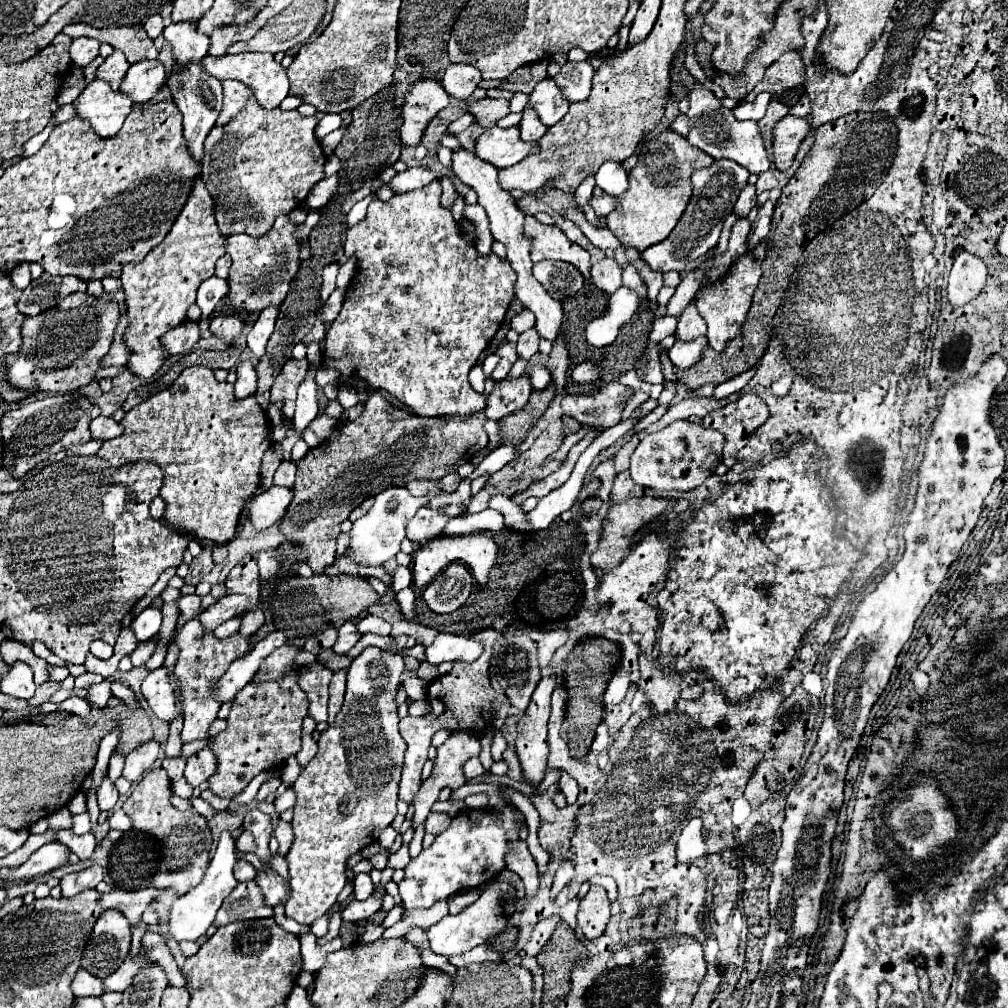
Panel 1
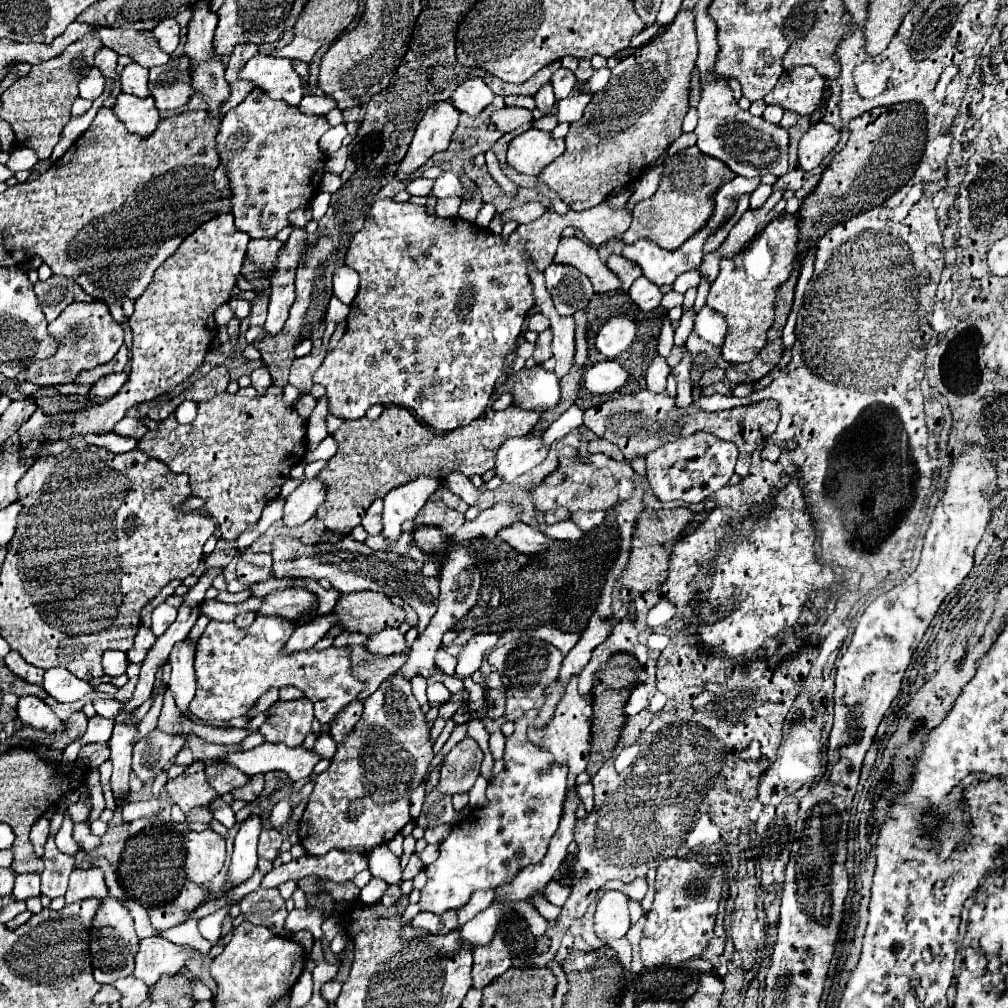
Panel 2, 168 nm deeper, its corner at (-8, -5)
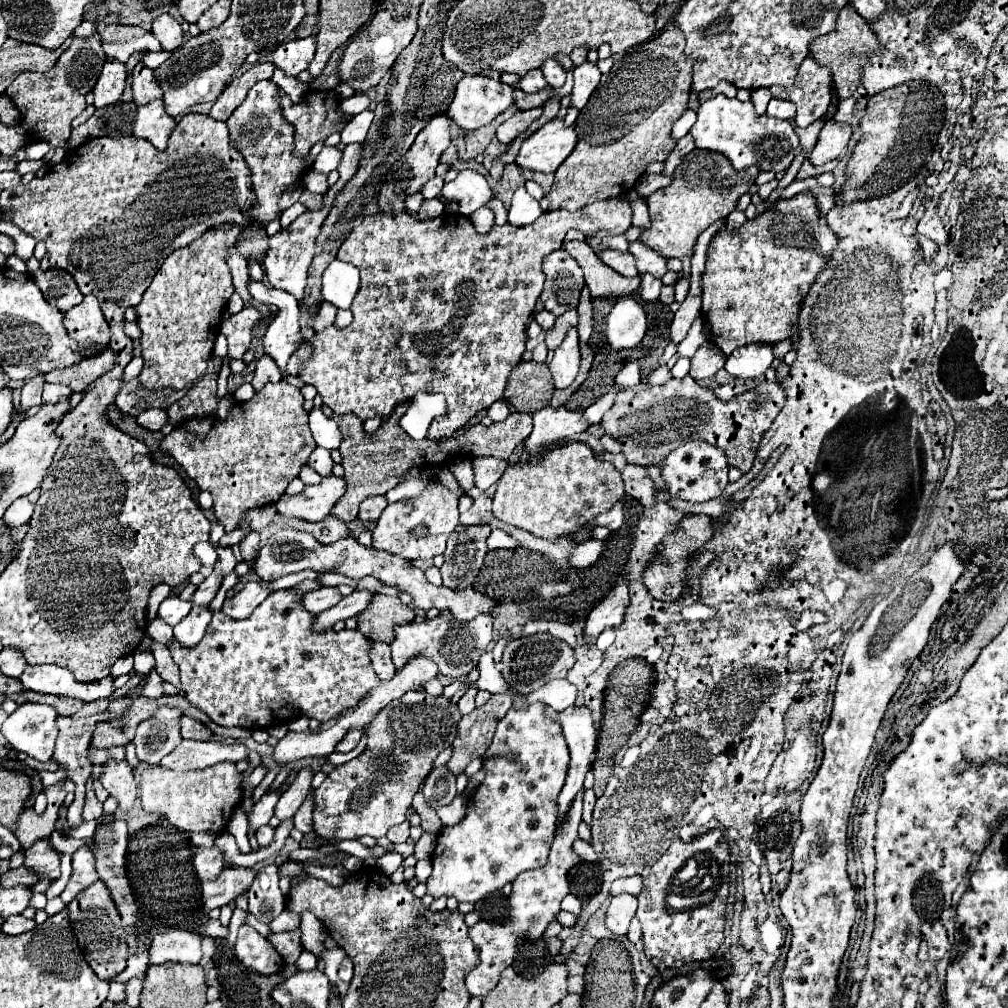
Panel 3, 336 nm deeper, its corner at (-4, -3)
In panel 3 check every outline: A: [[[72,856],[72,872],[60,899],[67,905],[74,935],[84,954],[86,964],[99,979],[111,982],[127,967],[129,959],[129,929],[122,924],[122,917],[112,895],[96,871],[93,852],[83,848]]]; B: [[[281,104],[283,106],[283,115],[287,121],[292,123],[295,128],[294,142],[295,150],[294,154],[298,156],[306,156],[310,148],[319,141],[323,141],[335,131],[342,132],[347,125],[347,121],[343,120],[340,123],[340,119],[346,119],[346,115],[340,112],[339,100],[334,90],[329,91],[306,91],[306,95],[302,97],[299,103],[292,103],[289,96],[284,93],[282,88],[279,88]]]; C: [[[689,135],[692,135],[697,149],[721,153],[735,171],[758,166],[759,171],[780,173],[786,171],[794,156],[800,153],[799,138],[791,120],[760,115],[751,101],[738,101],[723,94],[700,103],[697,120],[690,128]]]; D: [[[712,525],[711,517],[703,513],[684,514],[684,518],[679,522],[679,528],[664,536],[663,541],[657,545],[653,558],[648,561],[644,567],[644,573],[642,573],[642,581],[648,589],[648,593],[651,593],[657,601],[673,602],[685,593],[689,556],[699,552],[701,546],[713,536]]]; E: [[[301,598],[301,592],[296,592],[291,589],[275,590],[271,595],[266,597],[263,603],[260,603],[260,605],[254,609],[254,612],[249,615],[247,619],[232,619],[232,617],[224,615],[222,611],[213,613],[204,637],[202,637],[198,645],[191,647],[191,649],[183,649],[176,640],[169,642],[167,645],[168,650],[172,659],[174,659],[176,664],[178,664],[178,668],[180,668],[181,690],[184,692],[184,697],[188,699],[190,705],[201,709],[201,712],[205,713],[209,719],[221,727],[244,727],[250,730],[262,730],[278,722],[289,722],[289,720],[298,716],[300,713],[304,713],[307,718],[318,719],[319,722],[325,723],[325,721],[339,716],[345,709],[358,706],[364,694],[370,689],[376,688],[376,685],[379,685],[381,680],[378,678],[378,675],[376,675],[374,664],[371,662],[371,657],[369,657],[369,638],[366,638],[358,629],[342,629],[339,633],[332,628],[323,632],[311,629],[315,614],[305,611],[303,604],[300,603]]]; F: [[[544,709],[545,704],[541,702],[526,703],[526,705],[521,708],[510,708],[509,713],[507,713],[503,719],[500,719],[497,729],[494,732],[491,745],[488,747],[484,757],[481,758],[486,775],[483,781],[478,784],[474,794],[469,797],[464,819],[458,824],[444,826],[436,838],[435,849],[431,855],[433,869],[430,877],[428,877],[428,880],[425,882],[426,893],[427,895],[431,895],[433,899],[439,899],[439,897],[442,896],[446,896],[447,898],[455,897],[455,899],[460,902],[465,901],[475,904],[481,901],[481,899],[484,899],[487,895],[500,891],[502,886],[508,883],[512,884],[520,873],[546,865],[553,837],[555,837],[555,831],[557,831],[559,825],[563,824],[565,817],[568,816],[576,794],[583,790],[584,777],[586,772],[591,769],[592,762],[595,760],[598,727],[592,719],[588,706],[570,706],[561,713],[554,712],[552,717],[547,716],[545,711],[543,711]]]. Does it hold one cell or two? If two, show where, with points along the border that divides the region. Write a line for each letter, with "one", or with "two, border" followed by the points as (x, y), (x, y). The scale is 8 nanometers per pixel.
A: two, border (99, 880), (89, 884), (67, 905)
B: one
C: one
D: one
E: one
F: two, border (551, 717), (559, 722), (569, 754), (564, 782), (556, 800), (558, 826)

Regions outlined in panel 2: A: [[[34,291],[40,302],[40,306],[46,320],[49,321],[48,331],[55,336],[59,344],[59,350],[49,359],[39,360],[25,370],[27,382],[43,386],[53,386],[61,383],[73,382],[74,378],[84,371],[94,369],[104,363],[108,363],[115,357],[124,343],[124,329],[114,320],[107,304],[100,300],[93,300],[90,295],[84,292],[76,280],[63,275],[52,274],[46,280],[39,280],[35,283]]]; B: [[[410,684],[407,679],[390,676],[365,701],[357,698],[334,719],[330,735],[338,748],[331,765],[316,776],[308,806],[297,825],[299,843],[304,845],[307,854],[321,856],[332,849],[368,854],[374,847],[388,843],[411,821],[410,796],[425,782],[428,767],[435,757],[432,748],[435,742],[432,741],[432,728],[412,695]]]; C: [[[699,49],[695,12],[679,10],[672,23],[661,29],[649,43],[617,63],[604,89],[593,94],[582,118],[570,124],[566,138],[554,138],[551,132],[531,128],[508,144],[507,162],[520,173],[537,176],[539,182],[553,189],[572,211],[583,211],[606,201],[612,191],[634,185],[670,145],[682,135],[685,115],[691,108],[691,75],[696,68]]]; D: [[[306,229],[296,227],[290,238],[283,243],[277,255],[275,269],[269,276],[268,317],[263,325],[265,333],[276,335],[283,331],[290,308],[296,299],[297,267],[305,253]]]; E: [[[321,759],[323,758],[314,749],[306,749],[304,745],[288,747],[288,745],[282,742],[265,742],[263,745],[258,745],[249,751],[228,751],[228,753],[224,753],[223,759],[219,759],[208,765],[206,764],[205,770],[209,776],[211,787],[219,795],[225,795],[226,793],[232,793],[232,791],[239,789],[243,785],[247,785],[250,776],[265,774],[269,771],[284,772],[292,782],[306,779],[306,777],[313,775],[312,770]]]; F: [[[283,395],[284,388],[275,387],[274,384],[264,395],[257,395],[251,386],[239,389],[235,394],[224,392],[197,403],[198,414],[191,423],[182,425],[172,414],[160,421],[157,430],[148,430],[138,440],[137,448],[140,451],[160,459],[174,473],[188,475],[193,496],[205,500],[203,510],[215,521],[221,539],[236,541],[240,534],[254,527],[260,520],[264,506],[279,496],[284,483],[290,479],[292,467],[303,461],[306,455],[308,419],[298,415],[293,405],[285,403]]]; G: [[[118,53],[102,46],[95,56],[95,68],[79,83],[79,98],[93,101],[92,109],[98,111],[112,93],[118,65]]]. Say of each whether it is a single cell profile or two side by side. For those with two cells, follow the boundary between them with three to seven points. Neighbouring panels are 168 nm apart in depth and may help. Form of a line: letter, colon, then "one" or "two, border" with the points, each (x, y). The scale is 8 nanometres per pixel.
A: two, border (92, 301), (72, 302), (49, 322)
B: two, border (364, 701), (357, 723), (343, 741), (338, 744)
C: two, border (565, 138), (565, 149), (563, 152), (536, 175)
D: one
E: two, border (223, 759), (236, 768), (249, 776)
F: one
G: two, border (95, 68), (98, 69), (104, 79), (104, 85), (102, 92), (93, 101)

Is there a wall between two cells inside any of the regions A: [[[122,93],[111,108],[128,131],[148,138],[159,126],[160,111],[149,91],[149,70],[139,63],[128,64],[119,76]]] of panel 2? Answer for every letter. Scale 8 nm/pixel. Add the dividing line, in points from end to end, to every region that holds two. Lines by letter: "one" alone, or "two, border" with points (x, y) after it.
A: two, border (122, 92), (141, 97), (150, 96)

